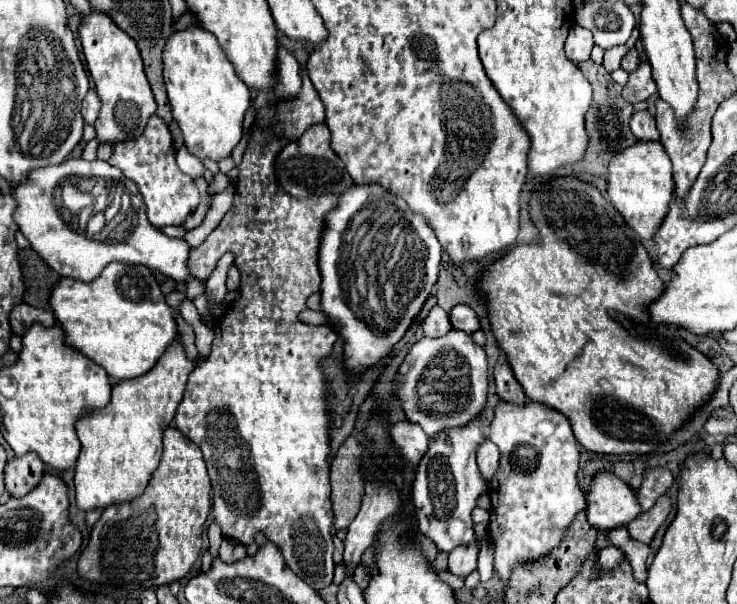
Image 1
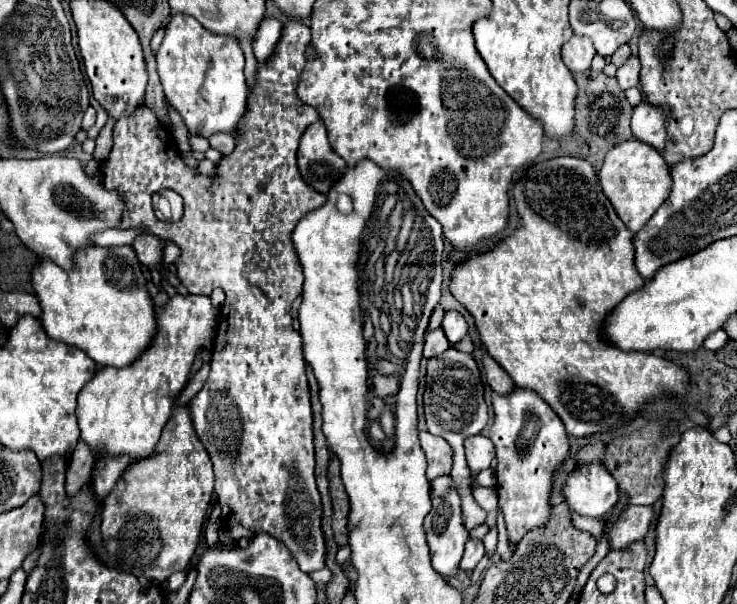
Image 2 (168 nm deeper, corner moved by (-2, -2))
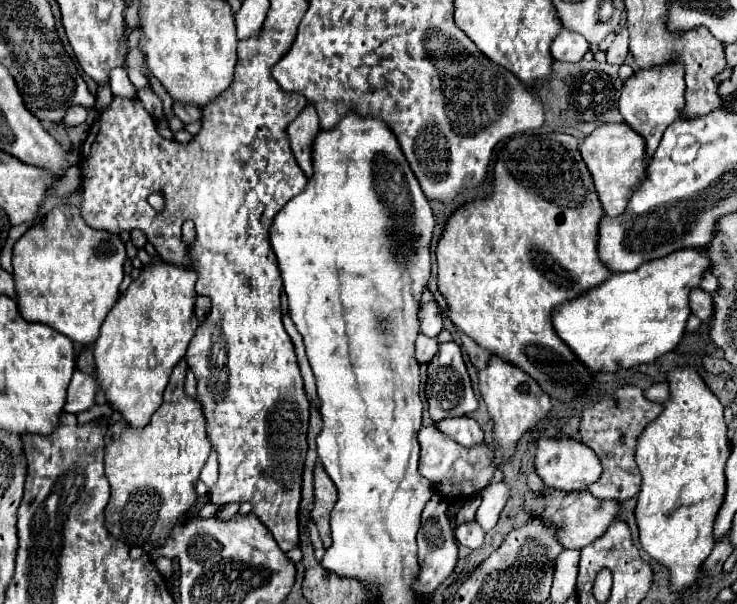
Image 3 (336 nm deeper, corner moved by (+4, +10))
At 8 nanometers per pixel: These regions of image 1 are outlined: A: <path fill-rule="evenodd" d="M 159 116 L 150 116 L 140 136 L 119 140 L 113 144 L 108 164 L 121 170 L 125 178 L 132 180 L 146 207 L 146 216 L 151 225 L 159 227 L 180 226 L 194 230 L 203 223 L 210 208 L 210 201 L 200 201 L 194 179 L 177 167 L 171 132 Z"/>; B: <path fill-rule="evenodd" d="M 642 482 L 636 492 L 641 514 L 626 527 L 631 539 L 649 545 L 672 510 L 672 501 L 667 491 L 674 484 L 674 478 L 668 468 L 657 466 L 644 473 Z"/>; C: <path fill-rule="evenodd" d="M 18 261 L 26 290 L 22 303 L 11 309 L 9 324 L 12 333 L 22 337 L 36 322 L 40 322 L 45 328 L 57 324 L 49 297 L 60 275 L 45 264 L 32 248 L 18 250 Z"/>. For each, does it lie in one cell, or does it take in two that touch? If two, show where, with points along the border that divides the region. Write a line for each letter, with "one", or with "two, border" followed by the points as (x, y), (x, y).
A: two, border (200, 201), (189, 213), (180, 225)
B: two, border (666, 493), (661, 495), (648, 509), (642, 511)
C: two, border (22, 303), (25, 302), (51, 311)

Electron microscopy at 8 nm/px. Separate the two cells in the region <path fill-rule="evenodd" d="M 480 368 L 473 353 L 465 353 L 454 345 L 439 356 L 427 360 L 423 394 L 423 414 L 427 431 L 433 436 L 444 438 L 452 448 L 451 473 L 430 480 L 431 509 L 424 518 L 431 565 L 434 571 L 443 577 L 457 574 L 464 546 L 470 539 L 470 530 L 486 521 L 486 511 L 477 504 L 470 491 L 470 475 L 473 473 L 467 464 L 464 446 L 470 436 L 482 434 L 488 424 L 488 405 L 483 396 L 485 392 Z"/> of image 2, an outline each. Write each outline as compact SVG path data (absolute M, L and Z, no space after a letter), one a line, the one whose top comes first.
M452 345L439 356L428 358L425 374L425 393L423 394L423 414L427 422L427 431L433 436L440 436L452 448L451 477L462 494L462 514L465 527L470 531L486 520L486 511L474 500L470 491L471 470L467 464L465 442L470 436L482 434L488 424L488 408L481 381L480 365L473 353L465 353Z
M442 474L430 480L431 509L424 518L424 531L430 548L431 565L434 571L443 577L453 577L457 574L464 546L470 539L470 531L465 527L462 514L462 499L462 494L450 474Z

